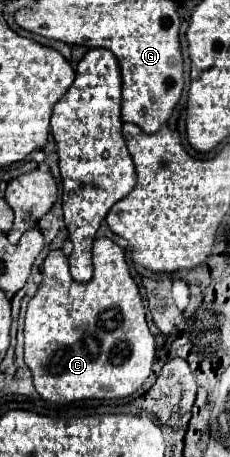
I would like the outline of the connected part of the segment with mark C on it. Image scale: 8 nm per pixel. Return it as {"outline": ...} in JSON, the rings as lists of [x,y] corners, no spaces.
{"outline":[[[102,237],[96,239],[92,247],[92,263],[93,263],[93,277],[88,283],[76,283],[68,271],[68,257],[58,249],[58,251],[50,251],[50,255],[44,259],[42,263],[42,283],[36,291],[36,295],[32,297],[32,301],[28,303],[26,309],[26,327],[24,327],[24,361],[32,371],[34,377],[34,387],[36,391],[42,395],[42,399],[58,403],[58,405],[66,405],[72,401],[80,401],[80,399],[122,399],[132,395],[134,391],[138,391],[142,387],[142,383],[148,379],[148,375],[152,373],[152,361],[154,361],[154,347],[152,347],[152,333],[146,325],[146,313],[144,313],[144,305],[142,305],[142,297],[138,291],[138,285],[134,283],[130,269],[126,265],[124,259],[124,251],[110,239]]]}

